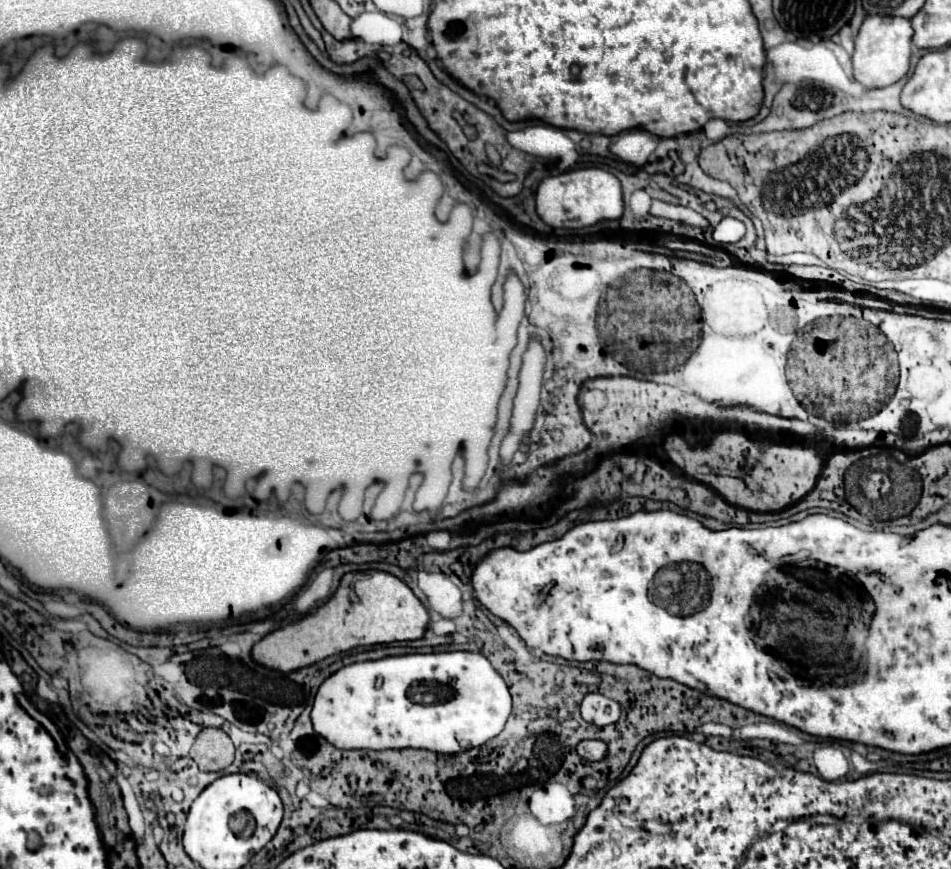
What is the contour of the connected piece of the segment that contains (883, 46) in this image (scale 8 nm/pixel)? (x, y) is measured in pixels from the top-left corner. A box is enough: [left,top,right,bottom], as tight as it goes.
[853,15,913,87]

